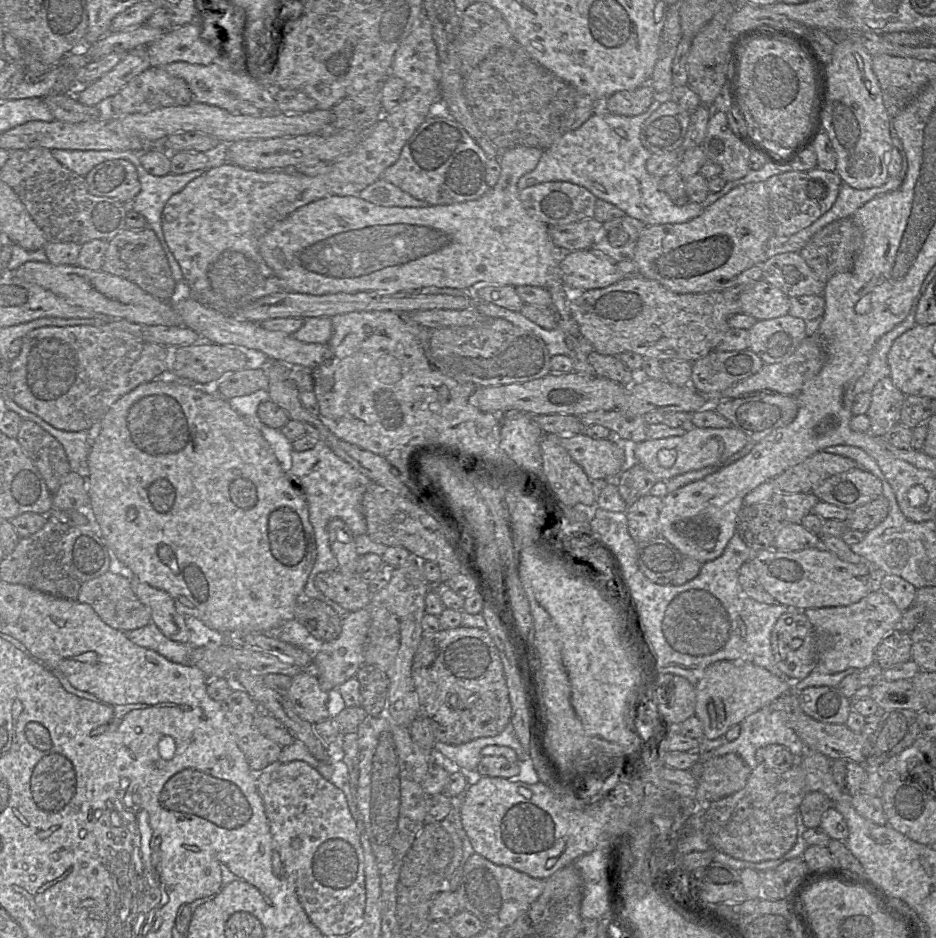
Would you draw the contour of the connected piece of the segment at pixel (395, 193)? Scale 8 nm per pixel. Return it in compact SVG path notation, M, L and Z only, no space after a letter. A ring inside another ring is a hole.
M383 177L367 186L359 194L362 199L384 207L428 207L429 203L416 199Z

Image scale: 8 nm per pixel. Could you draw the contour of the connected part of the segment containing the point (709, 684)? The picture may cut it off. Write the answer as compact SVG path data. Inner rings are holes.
M721 660L711 664L695 686L695 716L703 723L704 738L718 739L734 725L769 705L780 696L794 691L792 682L772 674L749 661Z

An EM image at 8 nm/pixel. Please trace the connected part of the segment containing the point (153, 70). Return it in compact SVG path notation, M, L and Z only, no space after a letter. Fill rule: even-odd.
M150 66L112 97L112 108L115 117L134 113L148 113L169 106L186 106L192 102L192 93L183 79L167 73L162 67Z

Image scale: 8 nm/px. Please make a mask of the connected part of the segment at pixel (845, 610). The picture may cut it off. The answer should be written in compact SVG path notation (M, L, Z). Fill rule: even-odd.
M880 590L848 606L811 608L804 612L815 632L817 667L827 674L848 668L861 671L875 663L876 648L887 634L898 628L904 613Z

